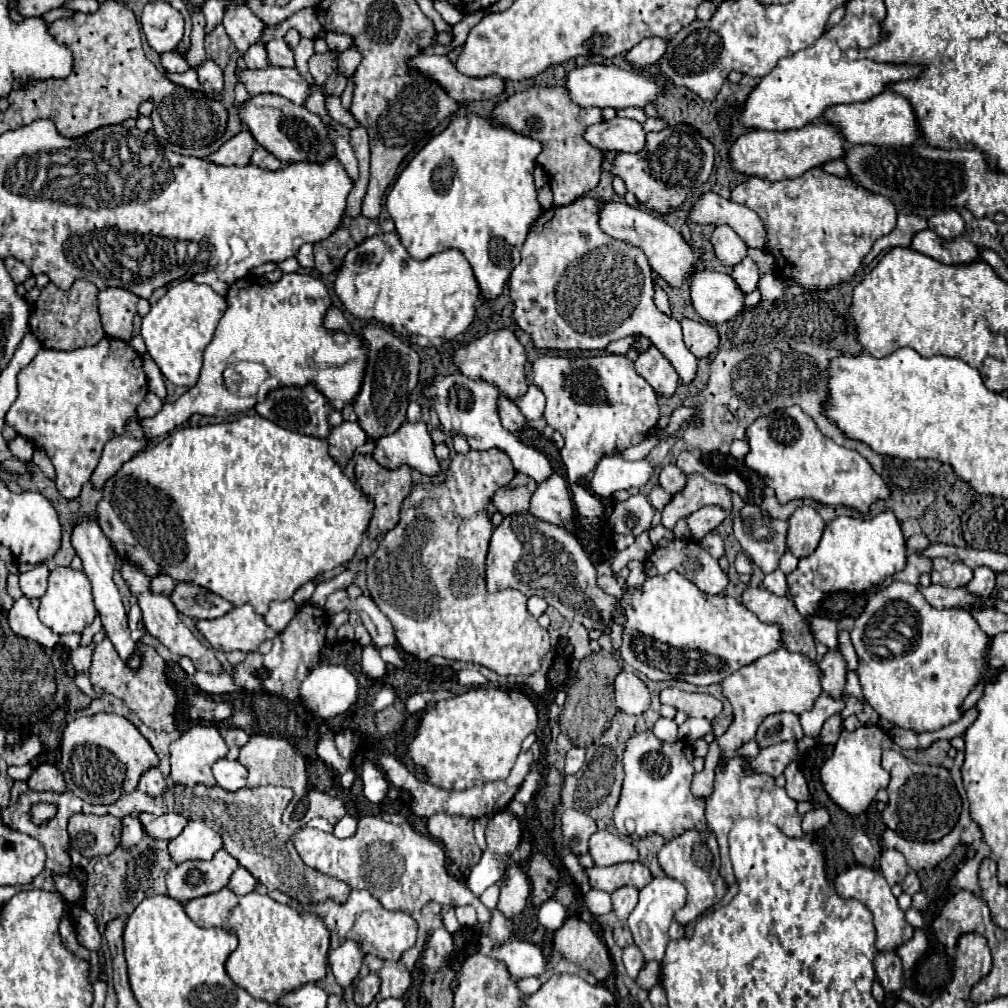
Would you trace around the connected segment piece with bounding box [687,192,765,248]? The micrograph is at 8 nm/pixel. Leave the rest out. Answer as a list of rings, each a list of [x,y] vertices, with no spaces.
[[[715,192],[701,194],[687,214],[687,222],[731,226],[749,248],[765,248],[765,230],[759,216],[747,206],[721,198]]]

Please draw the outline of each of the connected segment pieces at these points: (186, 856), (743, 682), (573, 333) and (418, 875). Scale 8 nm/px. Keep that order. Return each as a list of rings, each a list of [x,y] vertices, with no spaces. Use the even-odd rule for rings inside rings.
[[[189,820],[183,832],[167,846],[169,856],[175,864],[187,860],[211,860],[219,848],[223,848],[221,836],[207,824],[193,820]]]
[[[783,646],[759,660],[755,664],[749,664],[747,668],[739,668],[739,672],[733,672],[731,676],[721,680],[723,696],[733,706],[733,722],[727,728],[725,734],[714,736],[712,733],[705,735],[704,740],[710,744],[714,740],[719,744],[721,756],[719,760],[731,760],[731,756],[737,756],[737,750],[745,744],[755,740],[755,732],[759,724],[777,712],[793,712],[801,714],[805,710],[813,708],[815,698],[823,692],[819,684],[819,668],[803,654],[791,654]]]
[[[579,198],[569,206],[553,206],[531,226],[521,248],[521,262],[509,278],[509,294],[515,304],[513,318],[517,326],[531,336],[537,350],[603,350],[613,340],[643,334],[651,338],[653,346],[671,362],[679,382],[691,384],[697,374],[697,358],[685,346],[681,324],[659,312],[653,304],[655,274],[645,254],[599,230],[597,204],[595,198]]]
[[[365,816],[359,820],[357,832],[351,838],[339,840],[333,834],[303,828],[291,836],[291,842],[307,866],[345,882],[349,888],[371,892],[371,896],[375,896],[387,910],[403,910],[411,914],[421,910],[429,900],[437,900],[445,906],[471,904],[475,906],[479,923],[491,920],[491,909],[477,900],[465,884],[447,874],[441,844],[417,834],[409,824],[397,826],[377,816]]]

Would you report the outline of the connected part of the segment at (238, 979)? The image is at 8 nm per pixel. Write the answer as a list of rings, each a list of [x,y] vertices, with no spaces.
[[[229,888],[187,900],[183,910],[199,928],[219,926],[235,932],[239,946],[227,958],[225,970],[237,986],[257,1000],[275,1004],[281,994],[325,978],[329,928],[313,914],[299,914],[293,908],[275,902],[271,896],[257,892],[237,896]]]

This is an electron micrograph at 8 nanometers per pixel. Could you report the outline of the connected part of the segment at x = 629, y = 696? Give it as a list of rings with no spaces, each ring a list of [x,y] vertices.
[[[621,670],[615,678],[615,704],[625,714],[643,714],[649,708],[649,690],[633,672]]]

